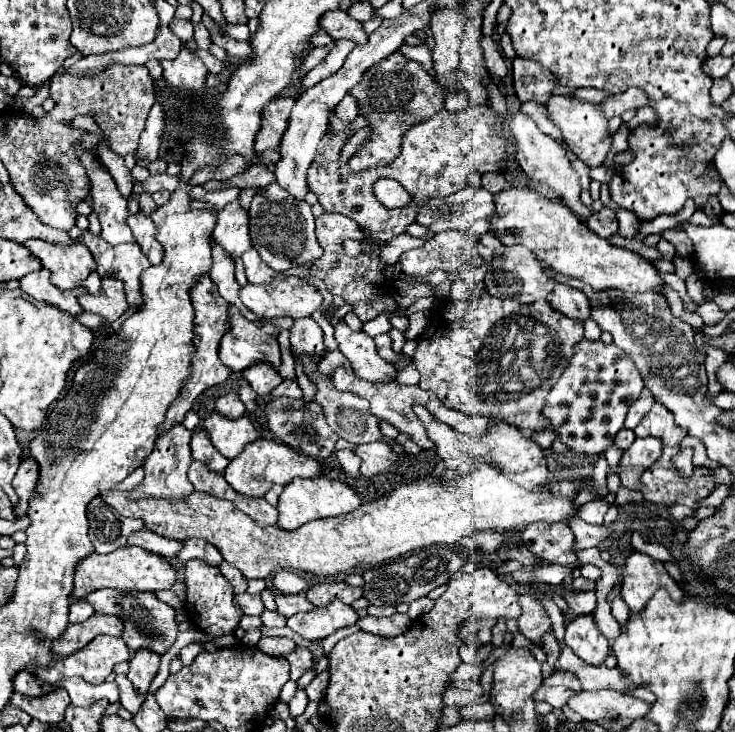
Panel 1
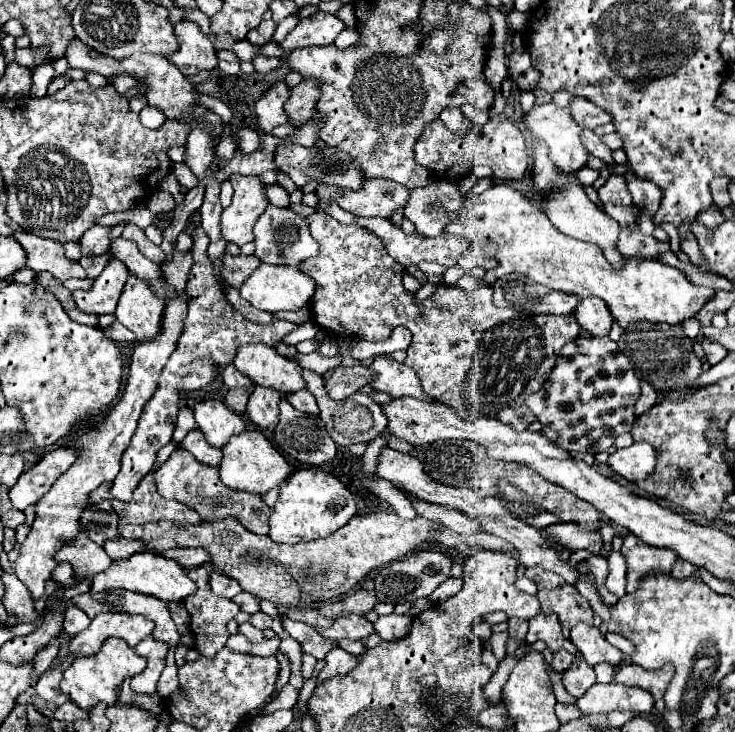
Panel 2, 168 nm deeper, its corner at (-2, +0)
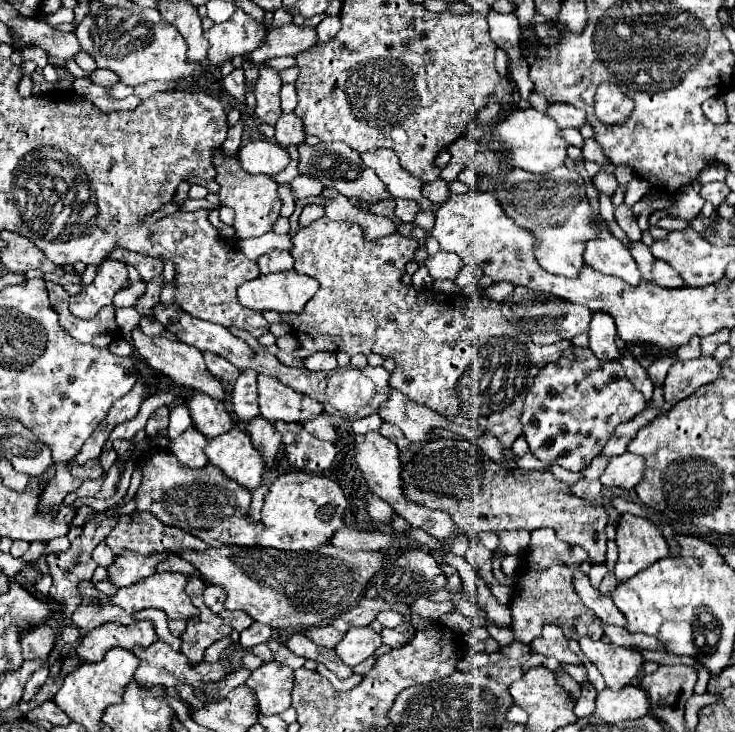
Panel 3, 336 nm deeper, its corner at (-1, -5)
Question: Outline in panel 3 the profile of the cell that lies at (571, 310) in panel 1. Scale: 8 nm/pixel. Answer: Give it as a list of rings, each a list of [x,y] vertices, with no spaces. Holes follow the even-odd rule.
[[[594,312],[588,338],[590,338],[590,350],[596,354],[596,358],[600,360],[618,360],[620,358],[620,350],[614,342],[616,326],[608,314]]]

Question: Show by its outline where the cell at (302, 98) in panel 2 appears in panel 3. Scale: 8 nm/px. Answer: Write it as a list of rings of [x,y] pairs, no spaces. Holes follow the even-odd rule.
[[[282,114],[276,122],[276,134],[274,134],[276,144],[288,148],[288,146],[298,146],[306,140],[304,134],[304,126],[300,122],[300,118],[296,118],[296,114]]]

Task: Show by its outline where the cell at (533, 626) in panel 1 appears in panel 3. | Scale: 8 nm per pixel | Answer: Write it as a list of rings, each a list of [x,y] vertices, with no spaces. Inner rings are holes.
[[[544,626],[542,638],[532,642],[532,652],[538,652],[544,656],[554,656],[562,664],[574,664],[574,666],[584,664],[580,656],[570,652],[568,640],[564,638],[564,632],[558,626]]]

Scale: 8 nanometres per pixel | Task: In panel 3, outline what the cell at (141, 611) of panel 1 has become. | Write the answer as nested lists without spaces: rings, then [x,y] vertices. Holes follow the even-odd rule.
[[[80,582],[78,584],[82,602],[72,614],[72,622],[76,628],[82,632],[90,632],[96,626],[102,626],[106,622],[116,622],[116,624],[132,624],[134,616],[120,606],[114,604],[98,604],[98,590],[94,588],[92,582]]]

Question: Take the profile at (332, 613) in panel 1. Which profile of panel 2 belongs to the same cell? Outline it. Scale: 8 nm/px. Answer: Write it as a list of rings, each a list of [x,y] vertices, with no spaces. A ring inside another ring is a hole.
[[[355,613],[345,615],[345,617],[337,617],[333,621],[333,625],[327,627],[327,629],[323,629],[323,627],[321,629],[315,627],[315,629],[317,629],[317,633],[321,637],[333,639],[333,641],[335,639],[343,639],[343,637],[349,637],[349,639],[359,641],[359,639],[369,637],[373,633],[373,625],[363,615],[355,615]]]

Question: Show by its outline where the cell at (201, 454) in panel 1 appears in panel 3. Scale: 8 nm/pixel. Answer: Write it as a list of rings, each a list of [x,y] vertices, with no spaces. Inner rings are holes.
[[[190,426],[178,438],[170,440],[170,450],[172,450],[172,454],[184,466],[188,466],[188,468],[200,468],[200,466],[206,466],[208,464],[208,458],[204,454],[206,442],[208,440],[194,426]]]

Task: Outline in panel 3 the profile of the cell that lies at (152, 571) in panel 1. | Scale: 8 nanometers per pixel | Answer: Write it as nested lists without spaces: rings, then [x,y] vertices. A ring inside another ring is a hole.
[[[152,574],[136,586],[118,590],[112,604],[124,608],[128,614],[144,608],[160,608],[172,620],[190,620],[198,616],[196,606],[192,606],[188,594],[184,592],[188,578],[184,574]]]

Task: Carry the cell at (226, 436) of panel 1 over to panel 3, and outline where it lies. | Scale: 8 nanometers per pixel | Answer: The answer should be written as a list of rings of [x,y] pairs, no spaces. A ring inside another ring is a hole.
[[[194,392],[192,400],[188,402],[188,408],[196,430],[200,430],[206,438],[220,436],[234,426],[234,420],[226,406],[202,392]]]

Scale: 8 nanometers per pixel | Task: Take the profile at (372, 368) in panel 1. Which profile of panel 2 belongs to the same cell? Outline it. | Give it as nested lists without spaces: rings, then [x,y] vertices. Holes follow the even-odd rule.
[[[375,355],[369,369],[375,375],[373,381],[369,383],[373,389],[387,391],[391,397],[409,395],[409,397],[415,397],[415,399],[429,399],[423,393],[421,383],[419,383],[417,375],[413,373],[413,369],[409,369],[403,363],[397,363],[393,357]]]

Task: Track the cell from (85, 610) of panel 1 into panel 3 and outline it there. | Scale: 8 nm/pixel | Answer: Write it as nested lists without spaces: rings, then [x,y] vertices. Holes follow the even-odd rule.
[[[64,626],[60,636],[62,636],[62,640],[64,640],[66,644],[76,644],[76,642],[82,638],[82,632],[80,632],[80,628],[76,628],[76,626]]]

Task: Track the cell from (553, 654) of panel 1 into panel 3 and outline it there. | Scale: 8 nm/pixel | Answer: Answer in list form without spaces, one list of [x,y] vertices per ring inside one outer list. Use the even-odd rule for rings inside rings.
[[[556,674],[558,676],[558,682],[572,694],[572,698],[576,700],[578,696],[580,696],[580,688],[578,688],[578,682],[572,678],[572,676],[568,676],[568,674]]]

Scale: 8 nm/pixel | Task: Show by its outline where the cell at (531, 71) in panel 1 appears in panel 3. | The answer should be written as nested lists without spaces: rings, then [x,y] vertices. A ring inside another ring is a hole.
[[[490,10],[488,12],[488,26],[490,26],[490,38],[496,42],[498,48],[502,48],[510,62],[516,62],[520,58],[520,26],[516,14],[500,14]]]

